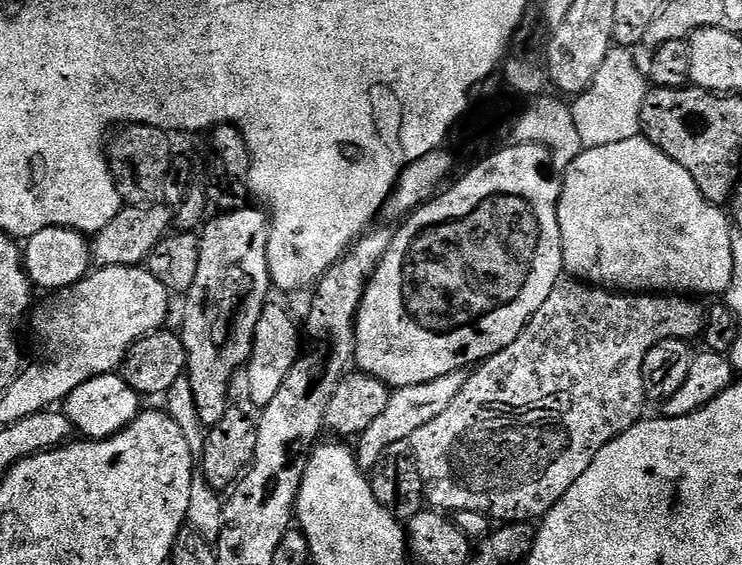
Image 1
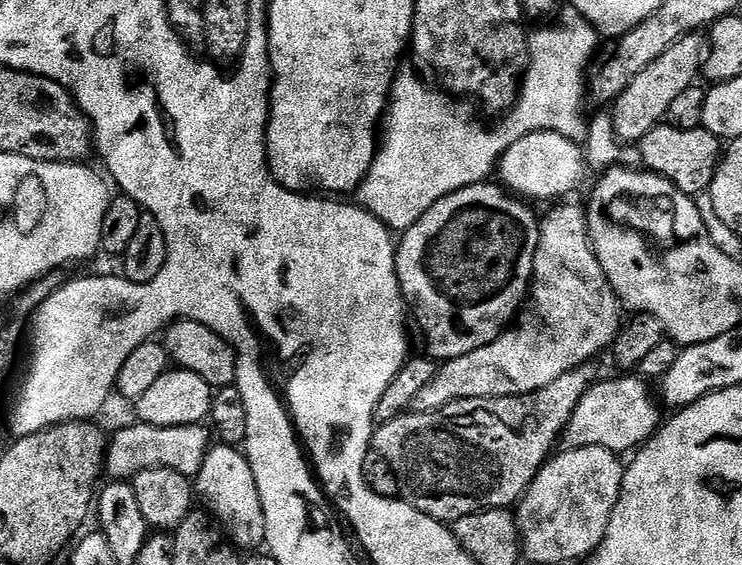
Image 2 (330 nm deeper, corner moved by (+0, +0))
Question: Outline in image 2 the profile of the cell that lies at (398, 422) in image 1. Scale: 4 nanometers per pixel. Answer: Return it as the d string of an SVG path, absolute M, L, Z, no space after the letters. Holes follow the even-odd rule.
M557 203L549 207L552 209L548 213L543 213L526 307L517 315L514 326L505 330L494 343L474 350L474 354L462 354L462 358L443 361L437 367L435 378L418 393L418 398L414 398L411 411L437 412L438 409L453 404L456 400L521 396L537 392L550 386L550 382L558 382L562 374L595 361L595 356L615 338L616 331L618 336L621 331L622 305L616 299L616 291L610 286L594 254L592 243L588 241L588 214L585 205L564 203Z

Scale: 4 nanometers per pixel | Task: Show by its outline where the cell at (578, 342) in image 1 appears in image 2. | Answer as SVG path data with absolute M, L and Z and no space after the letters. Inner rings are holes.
M591 363L570 370L537 392L521 396L491 396L456 400L437 412L413 412L379 425L371 433L371 447L396 471L402 481L402 496L424 516L451 522L466 514L485 512L487 508L511 509L532 484L536 473L553 453L552 447L563 437L564 427L574 414L574 406L582 402L582 394L597 379Z

